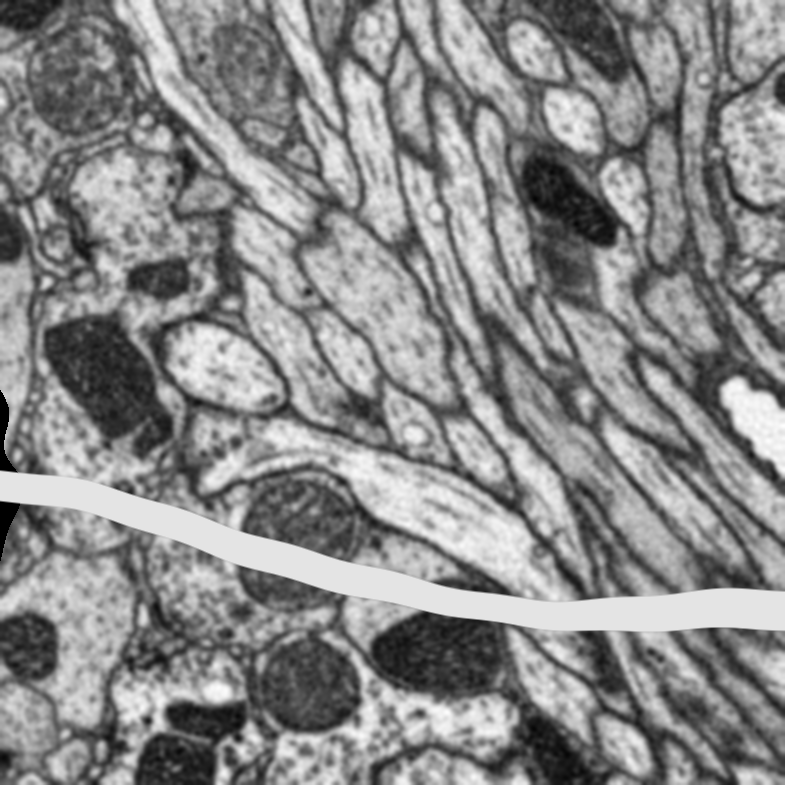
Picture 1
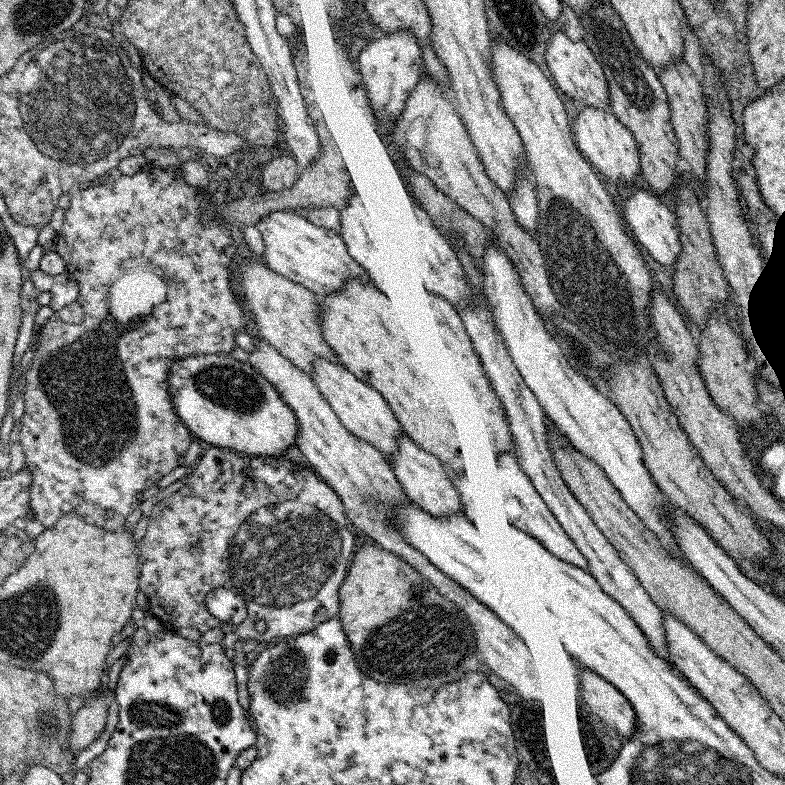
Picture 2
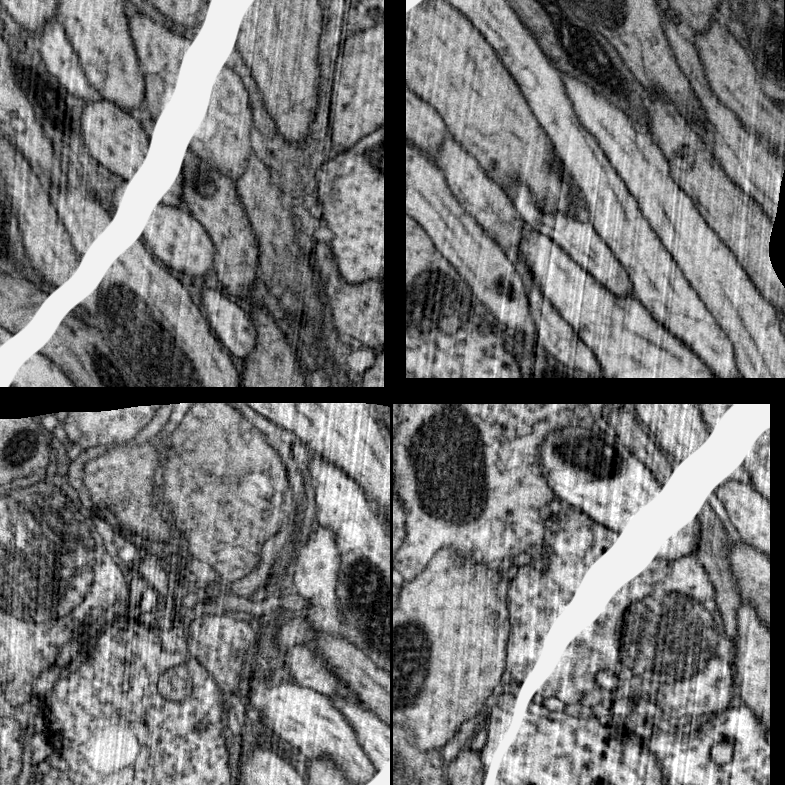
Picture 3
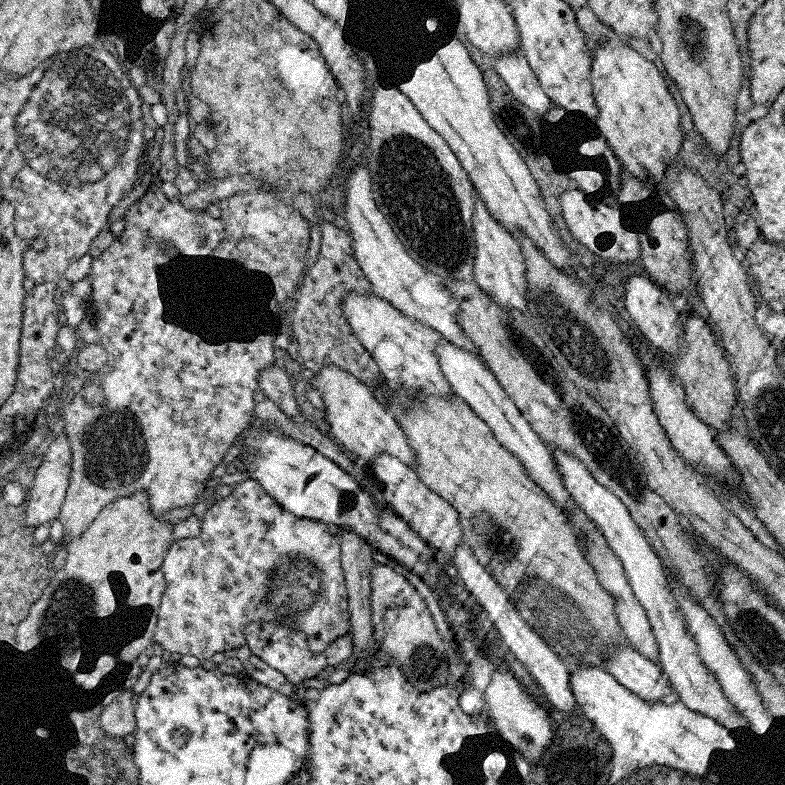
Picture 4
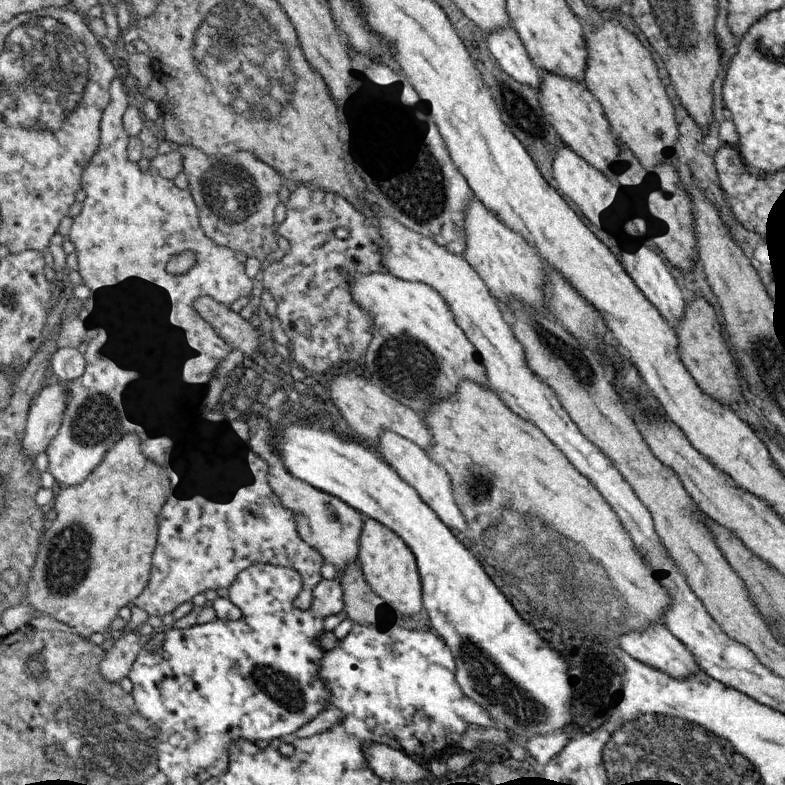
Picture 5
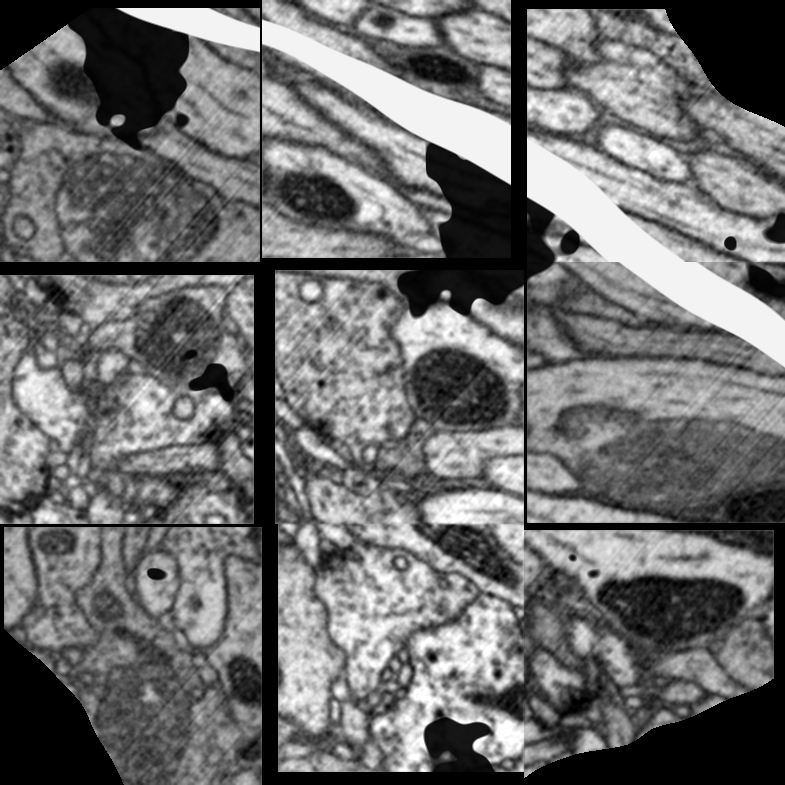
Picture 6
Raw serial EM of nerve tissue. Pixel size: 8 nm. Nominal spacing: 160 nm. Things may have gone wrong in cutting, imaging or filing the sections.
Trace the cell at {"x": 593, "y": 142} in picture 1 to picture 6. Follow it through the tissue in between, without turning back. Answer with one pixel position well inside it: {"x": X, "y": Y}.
{"x": 562, "y": 112}

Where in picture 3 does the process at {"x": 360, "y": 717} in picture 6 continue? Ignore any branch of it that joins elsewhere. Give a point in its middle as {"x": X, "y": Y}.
{"x": 466, "y": 773}

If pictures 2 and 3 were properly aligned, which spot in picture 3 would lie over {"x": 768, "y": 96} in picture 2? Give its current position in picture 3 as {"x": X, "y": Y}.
{"x": 332, "y": 167}

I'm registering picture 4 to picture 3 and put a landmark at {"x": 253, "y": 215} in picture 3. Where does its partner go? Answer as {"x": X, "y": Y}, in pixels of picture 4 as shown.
{"x": 658, "y": 181}

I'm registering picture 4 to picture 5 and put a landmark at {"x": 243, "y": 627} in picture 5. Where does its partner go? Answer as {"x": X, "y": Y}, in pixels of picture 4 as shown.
{"x": 256, "y": 672}

